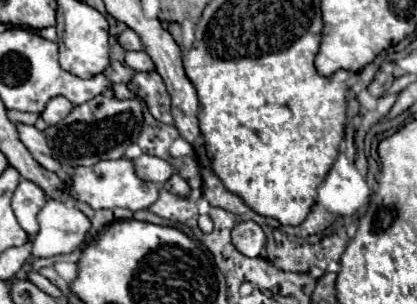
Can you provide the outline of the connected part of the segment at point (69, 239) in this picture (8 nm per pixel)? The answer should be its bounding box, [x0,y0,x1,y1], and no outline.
[32,198,90,256]

